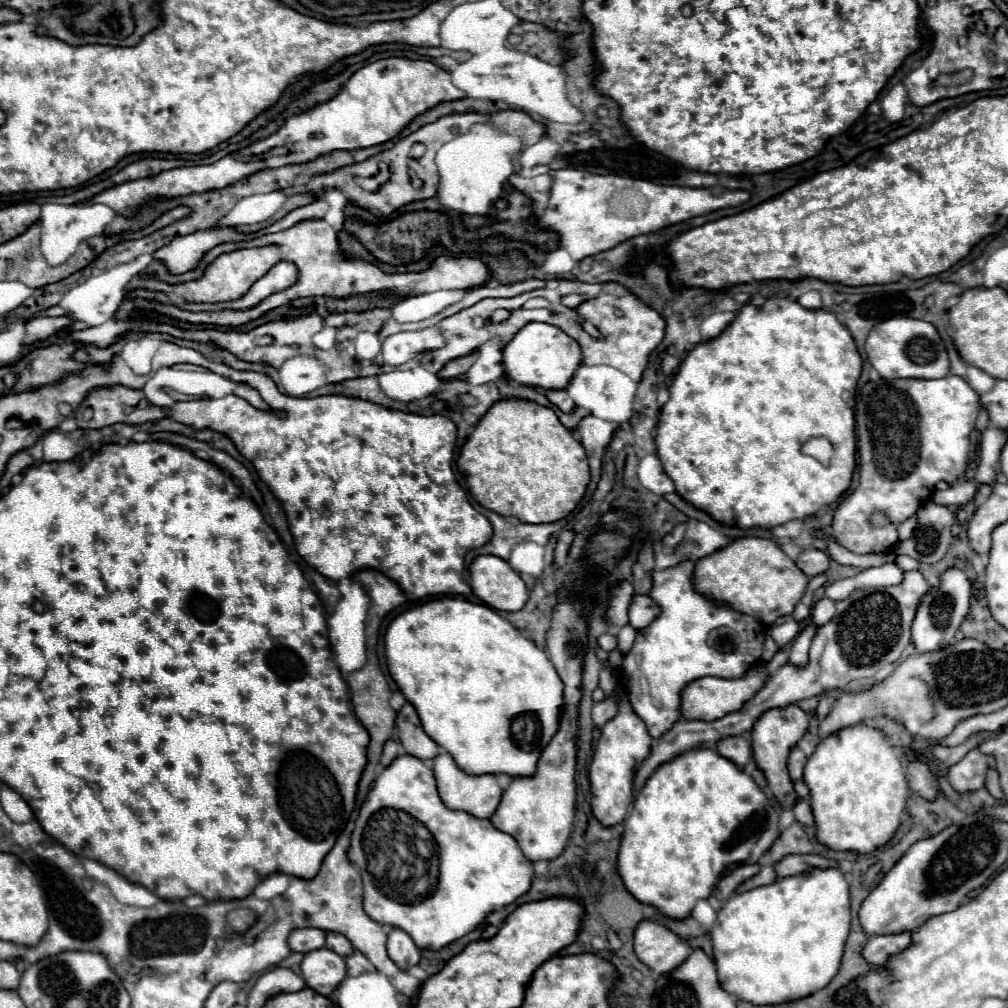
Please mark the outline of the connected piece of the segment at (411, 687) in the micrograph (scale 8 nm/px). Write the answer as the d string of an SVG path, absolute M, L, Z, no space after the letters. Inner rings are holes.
M459 597L433 599L433 601L427 601L419 607L413 607L409 611L397 615L391 621L391 625L385 633L385 653L387 653L389 673L393 677L393 671L395 671L395 683L399 685L405 699L411 705L415 705L417 715L421 717L421 723L425 725L425 733L429 733L429 737L433 737L433 741L437 741L437 745L445 747L453 755L457 765L461 765L461 769L465 769L465 773L473 773L473 775L507 773L509 777L529 777L535 773L535 765L539 761L541 749L545 749L545 745L551 741L551 737L559 729L559 711L563 705L563 681L559 679L559 675L557 675L553 663L549 661L549 657L545 655L545 651L541 651L531 639L521 635L521 631L515 629L507 619L497 615L487 605L471 603L471 601L465 601Z

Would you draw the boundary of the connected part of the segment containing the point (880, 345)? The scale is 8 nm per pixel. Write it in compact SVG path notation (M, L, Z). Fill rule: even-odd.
M893 317L875 325L865 343L869 363L879 371L883 379L915 377L915 379L941 379L949 375L949 357L943 339L937 329L919 319L911 317Z

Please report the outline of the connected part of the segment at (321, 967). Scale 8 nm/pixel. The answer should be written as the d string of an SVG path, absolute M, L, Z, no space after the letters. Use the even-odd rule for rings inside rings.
M331 949L309 951L301 961L301 973L305 985L321 995L329 995L347 975L345 959Z

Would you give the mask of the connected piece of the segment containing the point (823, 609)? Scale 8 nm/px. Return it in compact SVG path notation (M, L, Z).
M819 599L819 601L815 603L813 623L815 623L817 627L829 623L829 621L833 619L833 615L835 615L835 603L833 603L833 601L829 601L829 599Z

